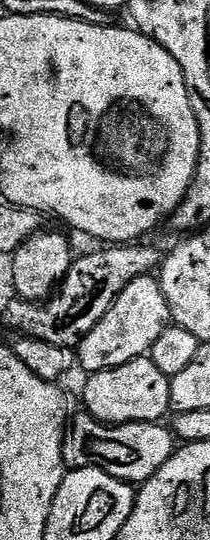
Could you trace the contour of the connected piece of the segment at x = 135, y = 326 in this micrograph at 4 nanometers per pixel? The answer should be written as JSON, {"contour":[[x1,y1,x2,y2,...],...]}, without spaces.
{"contour":[[153,276,131,280,127,284,127,288,123,288,123,292,119,292,115,304,111,304,111,308,107,308,103,320,99,320,99,324,95,324,95,328,91,328,91,332,87,332,85,339,76,346,76,365,78,367,81,365,85,369,86,375,91,375,95,372,103,372,107,368,119,368,119,364,127,364,136,358,144,358,155,344,155,340,159,340,165,327,170,325,170,322,169,305,163,296,160,281]]}

